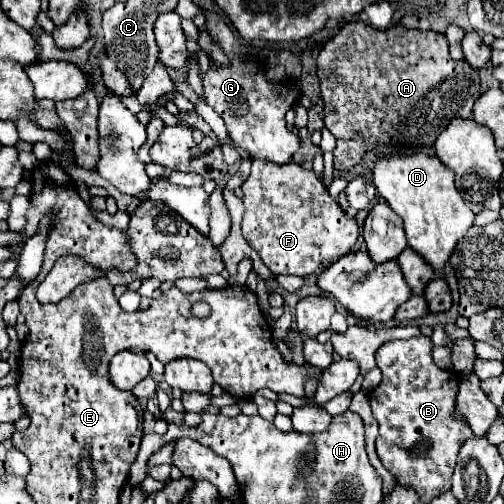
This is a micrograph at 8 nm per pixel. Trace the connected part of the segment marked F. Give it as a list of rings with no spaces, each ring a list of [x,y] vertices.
[[[252,160],[252,172],[248,180],[242,184],[244,190],[244,220],[242,220],[242,236],[254,248],[262,262],[278,276],[278,274],[296,274],[296,276],[308,276],[308,274],[322,274],[330,264],[346,256],[358,236],[360,226],[356,218],[350,218],[340,204],[330,196],[328,188],[322,184],[322,180],[314,174],[314,170],[306,170],[296,162],[290,164],[274,164],[268,160]]]

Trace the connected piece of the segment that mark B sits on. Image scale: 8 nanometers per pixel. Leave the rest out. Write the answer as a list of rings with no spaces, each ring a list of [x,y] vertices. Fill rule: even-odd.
[[[428,336],[392,340],[380,346],[376,352],[376,366],[382,370],[382,382],[368,394],[368,398],[374,418],[380,424],[380,434],[376,438],[378,458],[398,484],[412,486],[422,502],[430,502],[434,496],[450,490],[460,444],[472,436],[472,430],[466,424],[452,418],[458,376],[434,364],[432,342]],[[420,438],[430,440],[432,448],[420,458],[410,458],[408,448]]]

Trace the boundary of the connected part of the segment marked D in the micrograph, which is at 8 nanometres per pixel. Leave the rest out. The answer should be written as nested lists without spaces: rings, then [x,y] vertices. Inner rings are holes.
[[[388,154],[376,160],[372,176],[378,194],[402,218],[408,246],[424,256],[426,262],[430,262],[430,266],[440,272],[448,262],[456,242],[474,224],[474,212],[460,196],[454,184],[454,172],[436,156]]]

